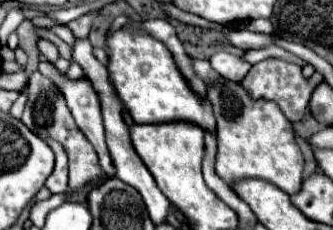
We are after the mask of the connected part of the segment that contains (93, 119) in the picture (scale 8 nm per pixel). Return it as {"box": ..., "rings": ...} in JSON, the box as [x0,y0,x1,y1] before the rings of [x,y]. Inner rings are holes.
{"box":[40,62,114,178],"rings":[[[40,62],[40,72],[54,80],[58,90],[64,94],[68,108],[76,120],[76,126],[84,132],[84,136],[90,140],[90,144],[96,148],[100,166],[108,174],[108,178],[114,178],[114,166],[112,158],[108,154],[106,142],[104,142],[104,126],[102,126],[102,114],[100,114],[100,102],[96,92],[92,90],[90,82],[84,78],[80,80],[70,80],[66,78],[54,64],[50,62]]]}

